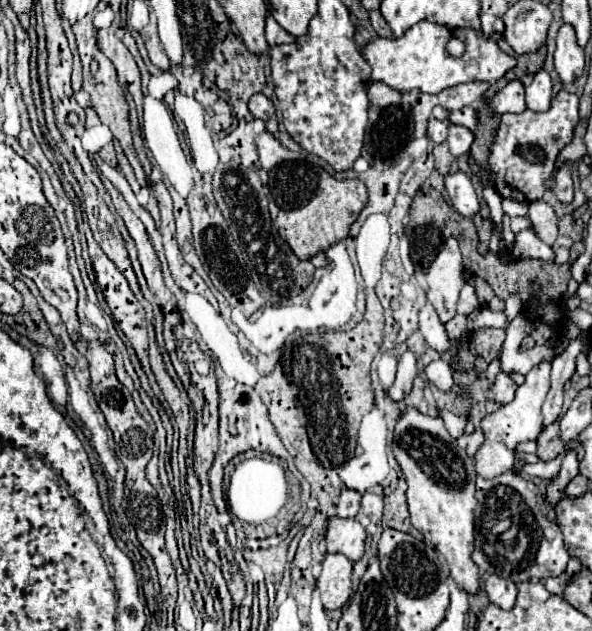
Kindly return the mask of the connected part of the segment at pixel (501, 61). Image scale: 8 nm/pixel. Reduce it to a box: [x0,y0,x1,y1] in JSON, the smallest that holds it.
[360,21,516,93]

